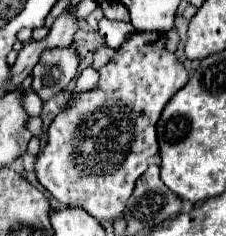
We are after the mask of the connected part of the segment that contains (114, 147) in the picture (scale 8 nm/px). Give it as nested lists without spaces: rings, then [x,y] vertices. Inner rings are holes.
[[[132,33],[122,47],[116,51],[114,59],[106,63],[100,71],[100,83],[96,89],[82,93],[72,107],[64,107],[60,115],[52,121],[48,129],[48,143],[44,153],[36,159],[36,175],[38,181],[58,199],[62,205],[80,207],[96,219],[122,217],[126,201],[134,191],[136,179],[148,169],[150,159],[158,153],[156,141],[156,123],[162,115],[162,107],[180,91],[186,81],[188,73],[182,63],[176,59],[174,53],[168,53],[164,47],[164,35],[158,33]],[[104,135],[104,157],[94,151],[92,145]]]

